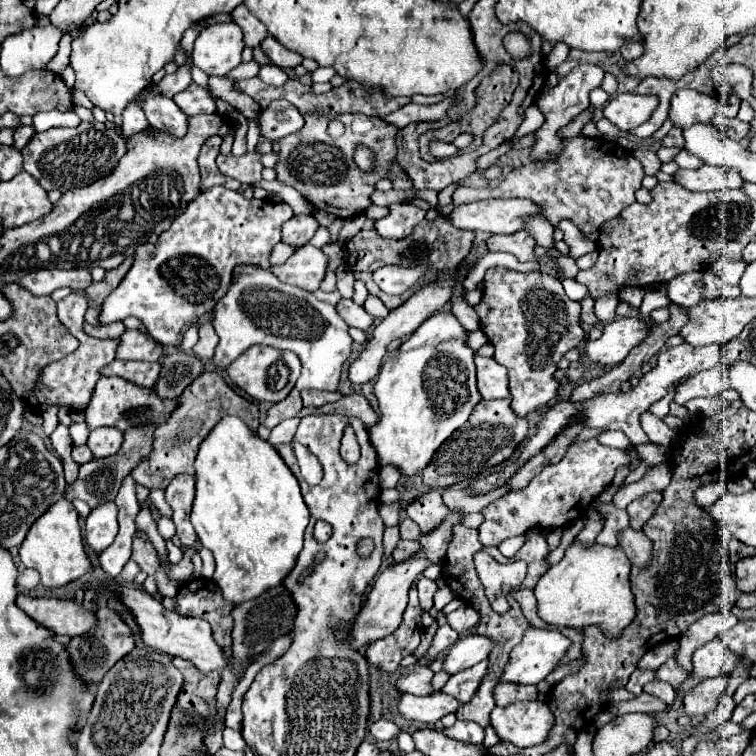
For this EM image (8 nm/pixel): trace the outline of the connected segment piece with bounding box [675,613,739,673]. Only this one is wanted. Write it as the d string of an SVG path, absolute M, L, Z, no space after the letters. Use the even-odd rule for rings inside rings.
M711 613L711 615L703 615L701 619L697 619L697 623L693 623L693 627L689 627L689 631L685 631L687 633L687 643L685 643L685 647L681 643L681 649L675 657L679 661L679 665L685 667L691 673L691 653L697 647L715 639L717 635L731 629L735 625L733 621L737 623L739 619L733 617L731 613Z

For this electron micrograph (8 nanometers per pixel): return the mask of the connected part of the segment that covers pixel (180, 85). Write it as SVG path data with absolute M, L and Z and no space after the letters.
M187 53L187 61L185 61L185 65L181 65L175 73L165 75L165 79L163 79L161 83L151 85L149 89L153 89L153 91L161 91L161 93L165 93L165 95L169 95L169 97L173 97L173 95L179 93L179 91L185 91L185 89L191 85L191 65L193 65L193 61L191 61L191 53Z

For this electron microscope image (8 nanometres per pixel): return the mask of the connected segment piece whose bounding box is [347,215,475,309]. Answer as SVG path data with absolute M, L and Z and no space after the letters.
M439 215L435 221L423 221L415 227L415 231L401 241L389 241L389 239L381 239L375 229L371 231L359 231L351 241L347 241L347 263L355 275L355 279L365 281L369 293L381 297L381 301L385 303L387 309L395 309L397 305L407 301L407 295L403 295L401 299L397 297L389 297L385 295L371 279L371 271L375 267L375 263L383 263L383 265L417 265L417 263L431 263L431 271L433 277L439 275L441 271L453 271L453 267L457 267L457 263L461 263L461 259L465 259L471 251L471 243L473 243L473 233L471 231L461 231L457 227L453 227L453 223L449 223L449 217Z

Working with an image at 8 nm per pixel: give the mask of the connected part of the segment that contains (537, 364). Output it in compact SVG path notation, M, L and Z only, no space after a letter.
M491 267L485 273L485 291L475 311L481 321L481 331L495 347L493 359L509 369L513 411L525 417L535 407L551 401L559 389L555 379L557 363L569 349L585 339L579 319L581 305L565 295L561 281L539 271L521 273L505 267Z

